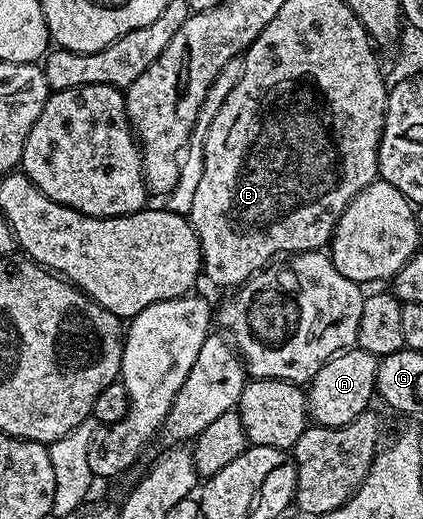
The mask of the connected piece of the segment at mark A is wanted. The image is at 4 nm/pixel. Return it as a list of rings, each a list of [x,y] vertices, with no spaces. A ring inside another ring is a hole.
[[[359,347],[346,348],[340,356],[332,356],[313,376],[307,384],[309,401],[309,419],[314,425],[323,428],[347,426],[359,414],[369,407],[369,399],[374,399],[377,383],[378,357],[367,354],[367,350]]]

